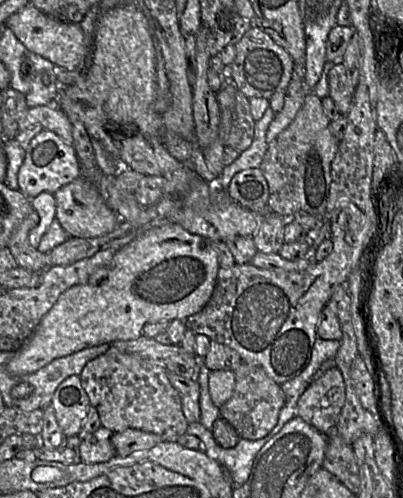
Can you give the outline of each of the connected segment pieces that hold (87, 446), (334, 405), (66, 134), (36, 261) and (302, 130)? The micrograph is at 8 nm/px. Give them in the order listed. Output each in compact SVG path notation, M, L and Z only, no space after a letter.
M100 427L92 434L81 439L77 452L83 463L96 464L106 462L116 456L116 450L111 443L113 432Z
M333 367L320 377L312 379L299 397L297 416L328 435L334 431L344 403L344 380L340 370Z
M56 105L29 107L19 122L19 131L34 125L40 125L43 130L56 132L62 140L71 138L70 120Z
M33 209L15 226L6 246L17 266L32 272L41 272L51 267L48 266L48 255L37 251L29 244L29 233L37 225L38 220L38 214Z
M307 94L292 122L268 144L260 169L268 183L269 212L288 219L298 211L305 211L317 221L323 221L331 183L331 163L338 148L329 124L321 98Z

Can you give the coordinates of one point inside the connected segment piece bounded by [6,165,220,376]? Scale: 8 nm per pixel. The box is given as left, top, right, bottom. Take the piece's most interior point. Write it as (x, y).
(165, 273)

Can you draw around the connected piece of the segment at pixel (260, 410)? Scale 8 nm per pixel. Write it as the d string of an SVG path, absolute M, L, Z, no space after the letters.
M241 363L235 371L235 387L231 398L220 407L220 417L227 421L242 439L259 440L277 425L279 413L285 404L281 385L254 364Z

